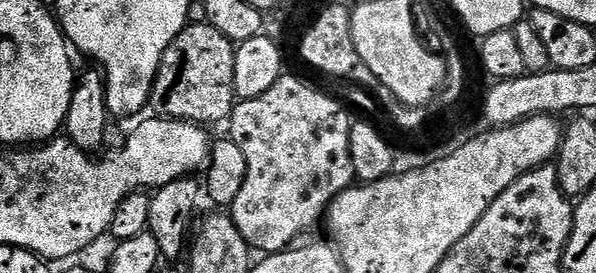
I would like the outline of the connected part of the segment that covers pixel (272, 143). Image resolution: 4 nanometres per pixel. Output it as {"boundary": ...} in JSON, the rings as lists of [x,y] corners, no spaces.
{"boundary":[[[283,75],[271,87],[267,87],[267,91],[263,91],[263,95],[259,95],[255,99],[247,99],[246,101],[238,100],[233,107],[233,113],[229,116],[227,128],[229,128],[228,136],[239,147],[239,151],[243,151],[243,159],[247,159],[247,179],[243,179],[243,187],[239,191],[239,195],[235,195],[231,206],[231,216],[235,227],[239,227],[239,235],[243,235],[243,239],[249,244],[250,250],[256,251],[258,254],[268,255],[271,253],[284,253],[286,249],[294,244],[296,237],[301,237],[317,219],[328,210],[330,203],[344,189],[350,188],[354,184],[353,164],[351,163],[351,127],[353,121],[349,113],[336,101],[333,97],[328,97],[325,93],[320,93],[313,85],[308,85],[305,81],[300,81],[297,77],[289,77]]]}

